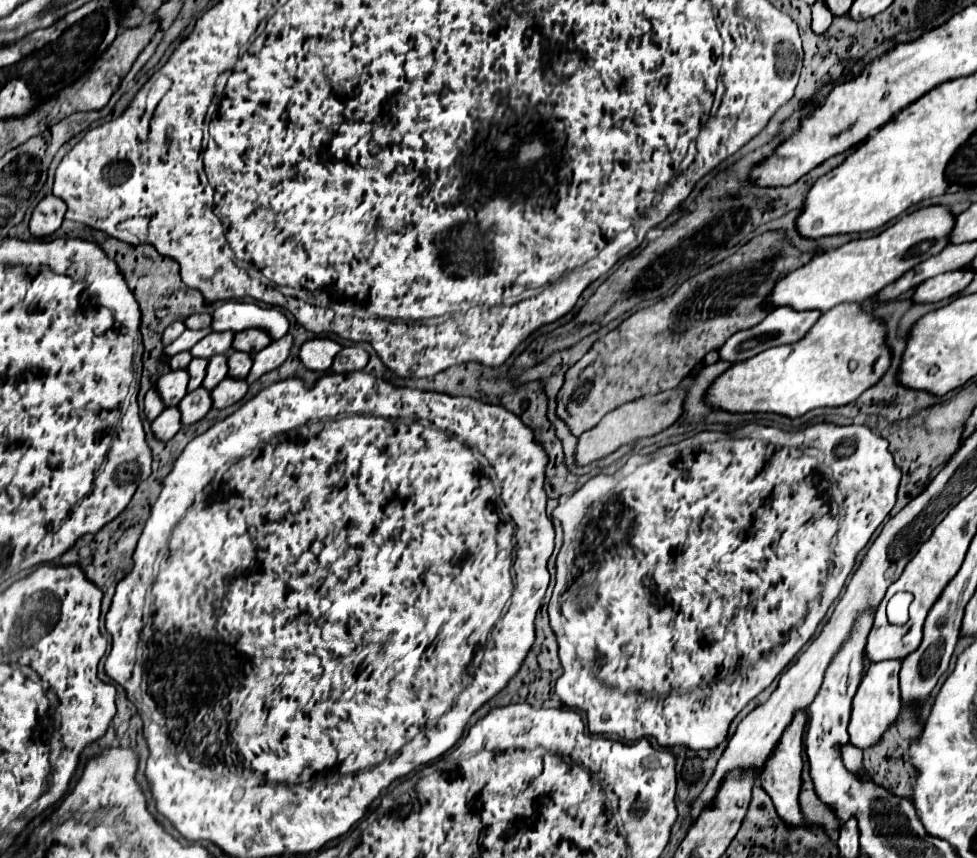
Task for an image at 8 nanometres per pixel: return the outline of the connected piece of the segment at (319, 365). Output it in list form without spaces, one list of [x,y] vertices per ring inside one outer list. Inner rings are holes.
[[[312,338],[302,344],[300,362],[308,370],[326,372],[326,370],[330,370],[332,362],[340,350],[342,350],[342,346],[330,338]]]

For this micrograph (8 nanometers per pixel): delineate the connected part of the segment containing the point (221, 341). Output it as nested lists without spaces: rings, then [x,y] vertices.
[[[210,332],[208,336],[204,336],[192,350],[190,354],[194,358],[206,358],[210,360],[212,356],[216,354],[228,354],[232,350],[232,340],[234,340],[234,334],[232,332],[224,332],[224,334],[216,334],[216,332]]]

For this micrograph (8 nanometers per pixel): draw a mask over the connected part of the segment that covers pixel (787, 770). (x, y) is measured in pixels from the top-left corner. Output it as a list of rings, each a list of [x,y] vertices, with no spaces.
[[[798,714],[794,718],[794,722],[788,726],[788,730],[780,736],[780,746],[776,748],[776,752],[768,758],[768,762],[764,764],[762,770],[762,788],[770,794],[780,818],[790,824],[790,826],[802,826],[804,824],[804,814],[798,806],[798,792],[800,792],[800,774],[802,774],[802,732],[804,732],[804,724],[806,724],[806,714]]]

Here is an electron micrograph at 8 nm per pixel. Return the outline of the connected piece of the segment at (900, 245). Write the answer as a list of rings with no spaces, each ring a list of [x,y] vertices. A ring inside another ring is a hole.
[[[938,204],[918,208],[876,236],[852,240],[836,250],[828,250],[812,258],[812,262],[780,280],[770,294],[770,300],[776,306],[792,306],[796,310],[816,308],[822,312],[842,302],[864,302],[900,278],[904,272],[912,270],[912,266],[918,266],[920,262],[948,248],[948,230],[952,230],[952,222],[956,222],[956,216],[948,206]]]

